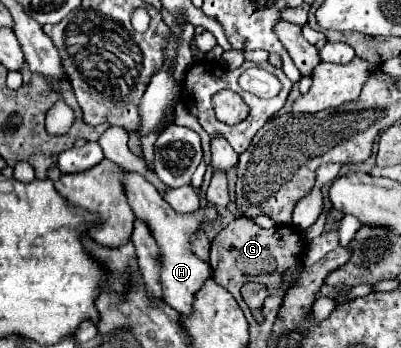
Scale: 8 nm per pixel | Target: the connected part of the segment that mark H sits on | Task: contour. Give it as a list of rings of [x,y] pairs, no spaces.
[[[129,172],[125,176],[125,194],[127,200],[135,212],[135,216],[139,220],[145,220],[145,224],[149,224],[149,230],[153,230],[153,236],[157,240],[157,248],[159,248],[159,262],[161,262],[161,272],[159,272],[159,280],[161,280],[161,288],[163,288],[163,300],[175,308],[181,314],[189,314],[191,312],[191,300],[193,294],[203,286],[203,282],[207,278],[211,278],[209,266],[199,260],[191,250],[191,236],[203,228],[209,222],[215,222],[219,218],[219,212],[211,206],[201,206],[197,212],[189,212],[189,214],[177,214],[173,212],[173,208],[169,208],[169,204],[159,196],[159,192],[155,190],[153,184],[149,184],[141,174]]]

